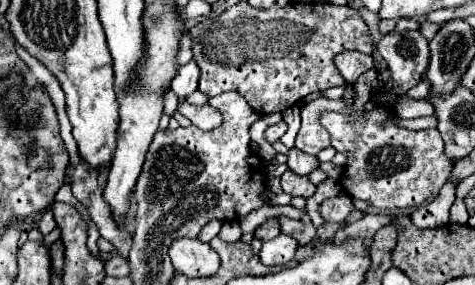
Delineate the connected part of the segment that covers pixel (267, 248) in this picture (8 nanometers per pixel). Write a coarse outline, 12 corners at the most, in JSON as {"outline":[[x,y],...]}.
{"outline":[[277,235],[261,247],[265,265],[285,265],[297,251],[297,241]]}

